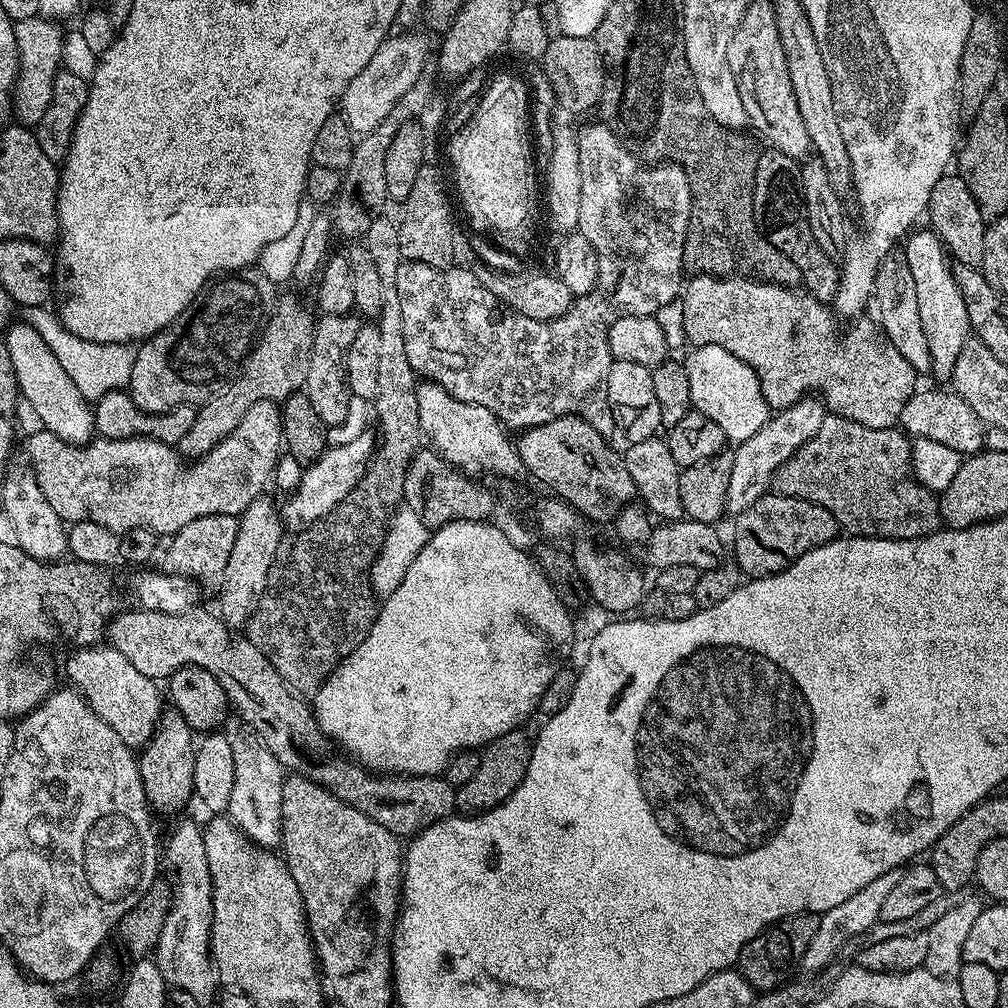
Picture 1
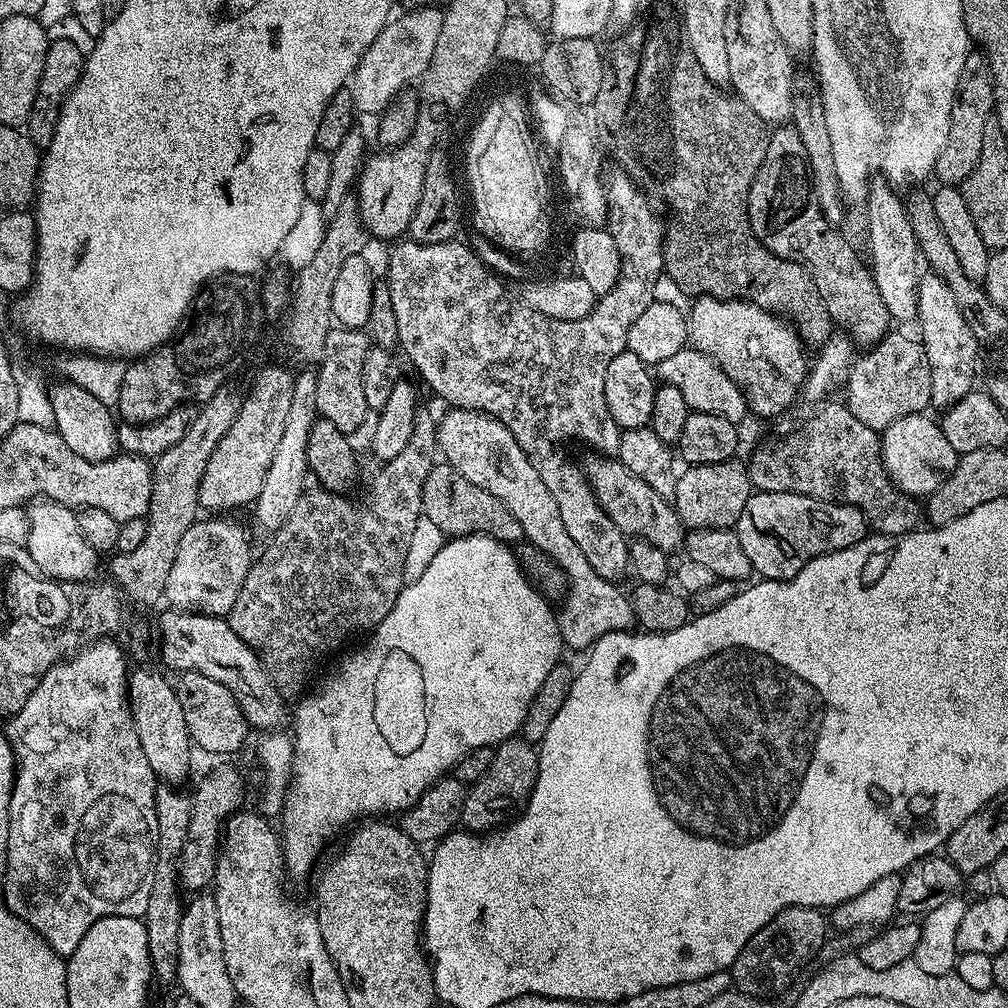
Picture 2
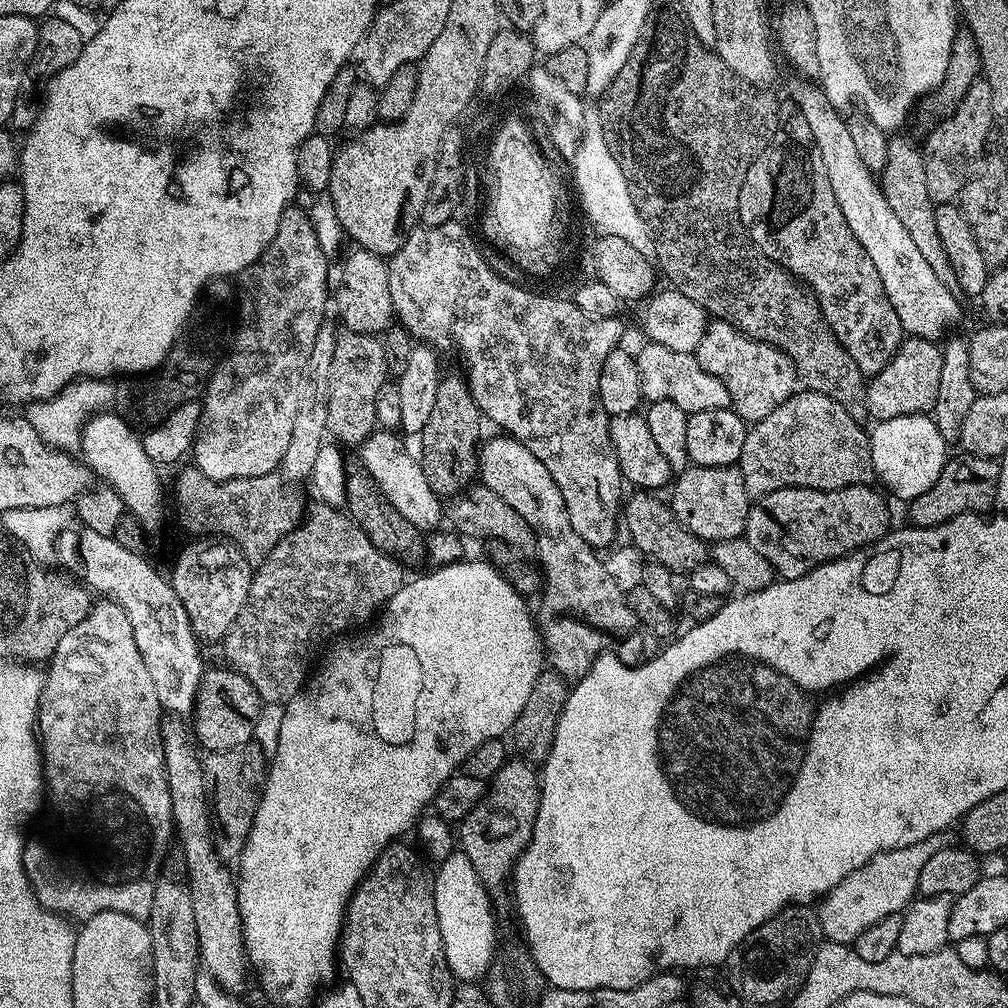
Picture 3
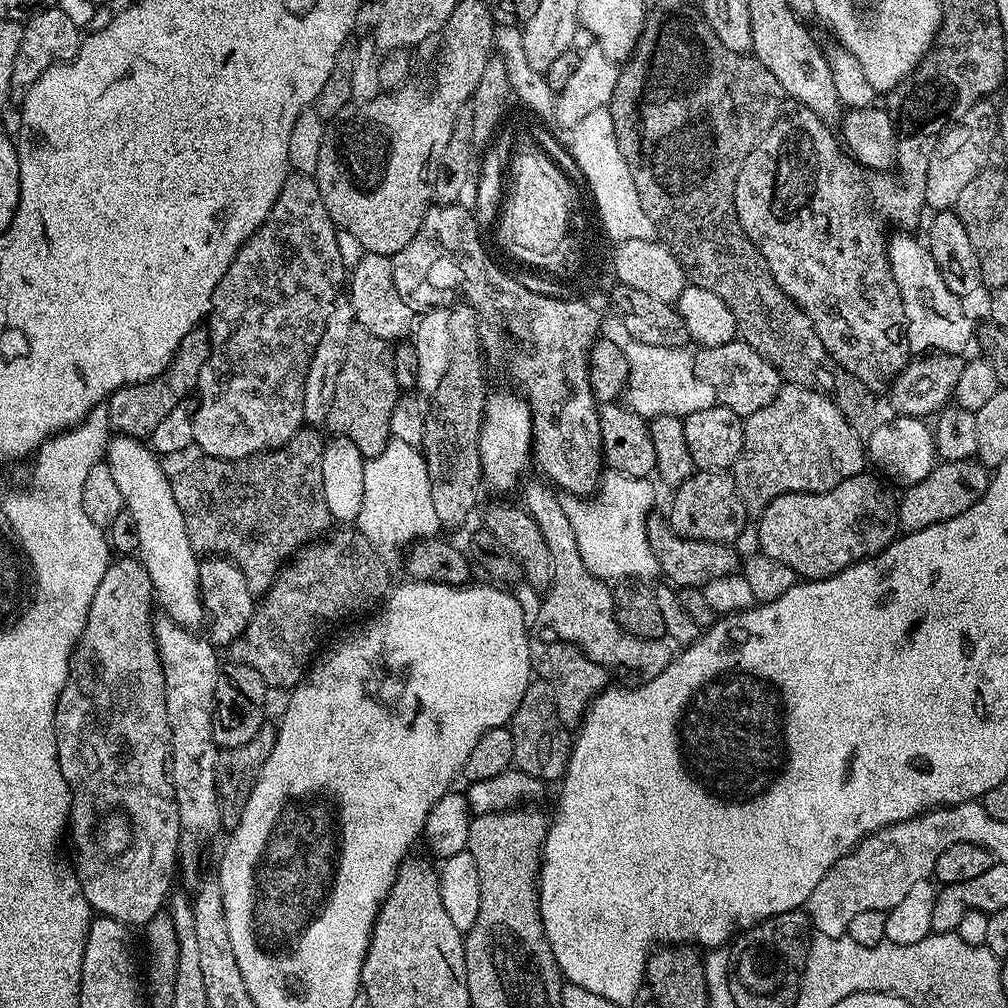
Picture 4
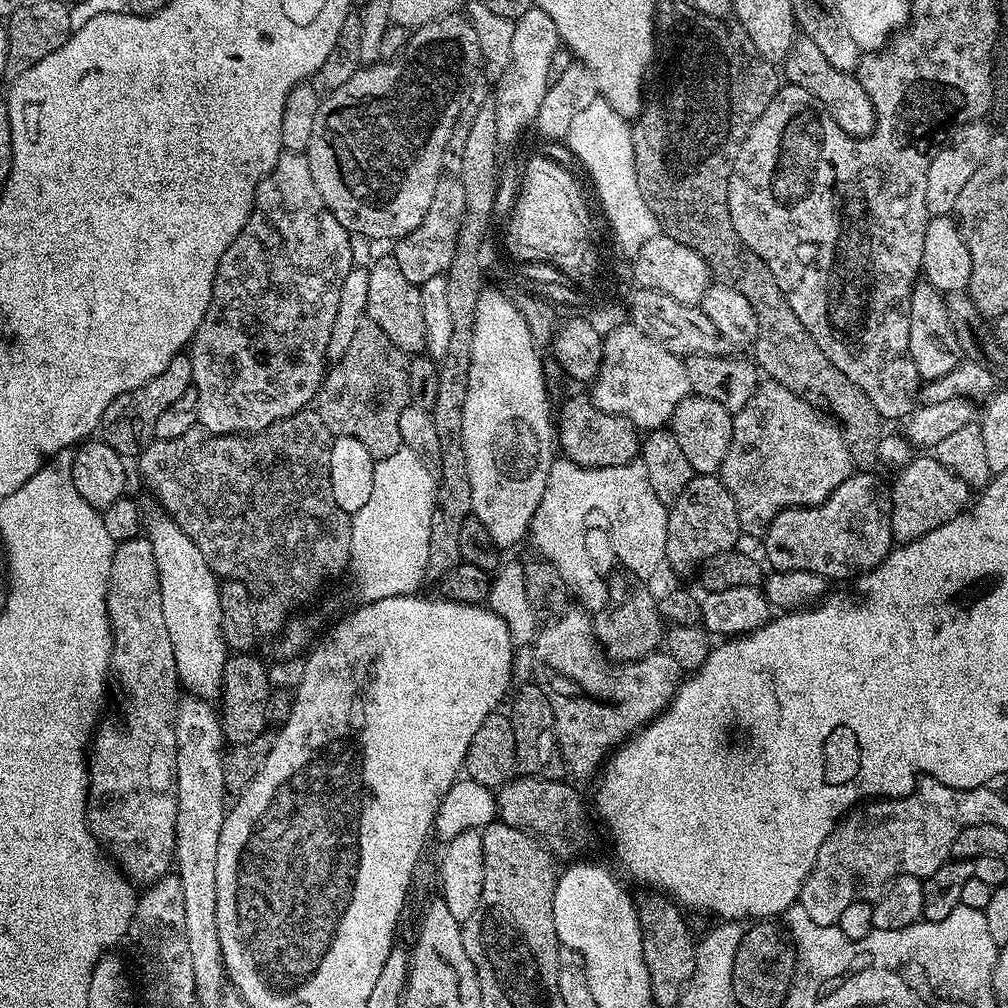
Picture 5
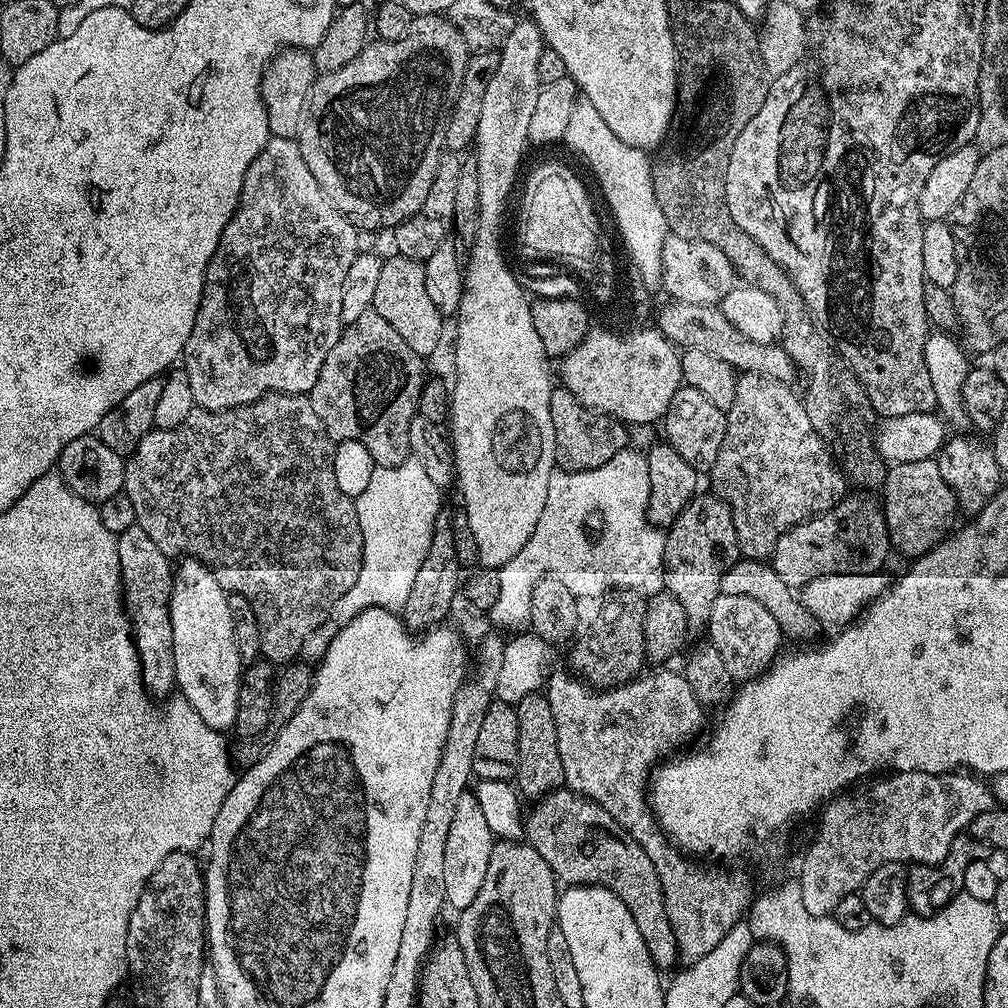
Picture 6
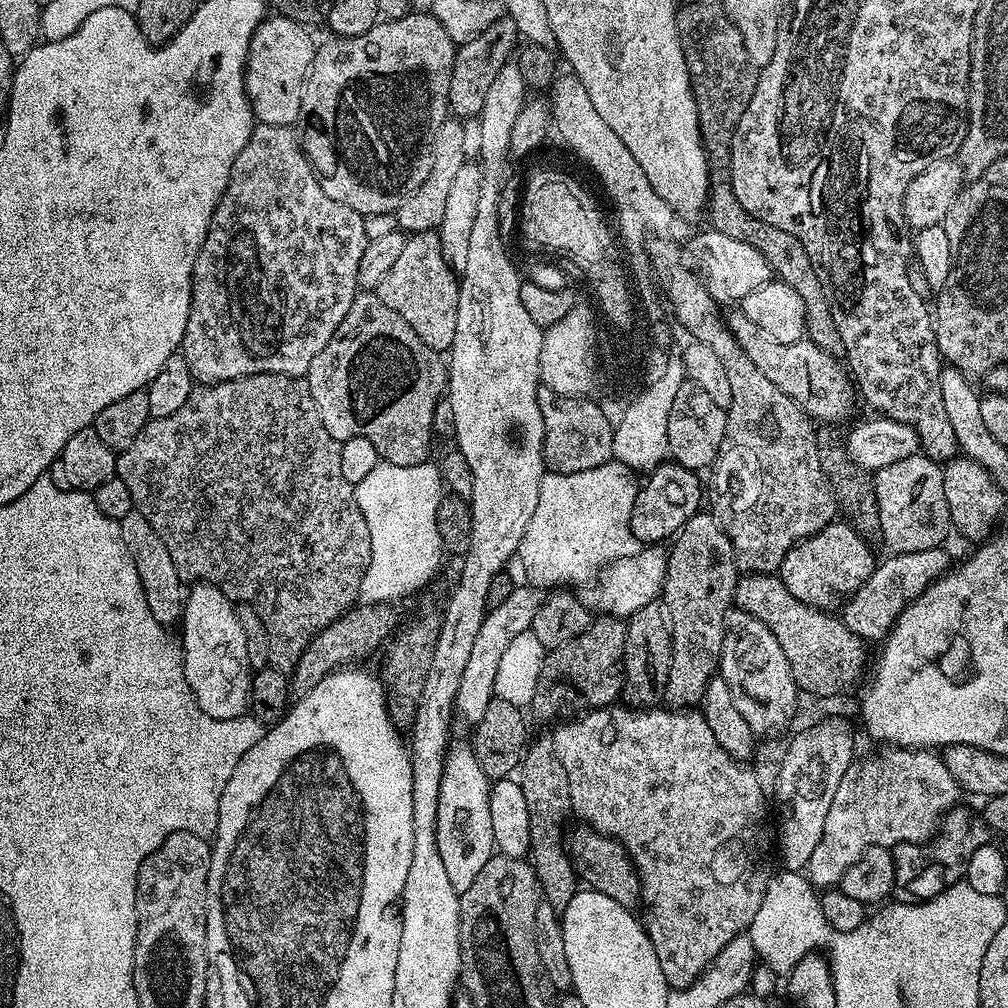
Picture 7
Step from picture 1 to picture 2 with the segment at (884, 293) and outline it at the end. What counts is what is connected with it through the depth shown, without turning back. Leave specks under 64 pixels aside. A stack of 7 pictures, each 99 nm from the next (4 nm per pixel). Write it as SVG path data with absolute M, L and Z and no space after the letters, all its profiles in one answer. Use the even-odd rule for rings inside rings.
M876 178L869 185L868 197L864 203L864 210L868 218L868 240L870 242L870 254L872 264L870 271L875 278L875 285L878 286L878 292L882 295L882 300L886 303L889 317L893 320L913 321L917 312L917 290L919 284L920 267L919 248L917 238L914 234L913 224L909 221L907 209L903 199L900 200L895 193L897 192L888 182L882 178Z

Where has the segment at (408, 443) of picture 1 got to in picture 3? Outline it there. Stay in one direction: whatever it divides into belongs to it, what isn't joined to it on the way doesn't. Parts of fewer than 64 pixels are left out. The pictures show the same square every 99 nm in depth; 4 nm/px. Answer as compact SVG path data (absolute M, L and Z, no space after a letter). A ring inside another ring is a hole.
M317 503L317 508L307 513L304 519L301 520L300 525L297 526L290 534L286 534L286 538L282 538L282 542L278 542L278 546L274 546L274 550L270 550L270 554L266 557L261 564L253 571L252 585L250 586L250 594L248 595L248 604L242 610L242 614L238 614L238 618L234 622L234 626L229 630L227 636L222 641L222 647L224 647L224 656L229 660L231 667L242 673L244 677L252 685L254 685L256 693L261 698L261 701L265 704L268 703L280 703L287 704L301 691L304 685L309 679L310 673L313 671L314 663L312 664L312 655L315 654L322 645L328 641L332 632L337 632L342 627L347 627L347 624L355 623L356 620L362 620L368 616L369 612L372 612L376 608L376 604L385 604L390 598L394 598L394 594L399 588L403 588L406 583L406 575L400 569L401 561L397 557L388 555L382 550L378 550L378 547L374 546L373 542L370 542L370 538L357 528L356 524L349 519L347 511L337 510L332 508L328 504ZM356 542L356 552L362 552L362 572L358 570L360 566L358 564L352 564L352 554L346 546L354 546Z

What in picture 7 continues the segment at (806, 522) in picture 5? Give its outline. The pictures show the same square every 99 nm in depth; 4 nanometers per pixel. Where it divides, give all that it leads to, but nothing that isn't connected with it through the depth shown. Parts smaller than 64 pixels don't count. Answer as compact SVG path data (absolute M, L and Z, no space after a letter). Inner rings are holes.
M833 522L826 525L818 534L795 544L780 563L778 575L780 580L798 598L815 608L832 610L843 605L852 593L870 578L878 563L878 556L872 553L873 545L863 540L847 522Z

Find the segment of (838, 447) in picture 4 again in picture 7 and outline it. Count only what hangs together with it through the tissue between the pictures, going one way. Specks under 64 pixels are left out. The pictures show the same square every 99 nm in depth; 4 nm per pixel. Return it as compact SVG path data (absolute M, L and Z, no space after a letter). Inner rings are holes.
M711 313L704 326L684 327L685 333L694 330L693 341L710 346L718 358L722 358L722 366L726 366L726 374L730 378L730 406L727 408L728 421L726 434L720 447L720 455L716 457L714 473L716 472L716 493L712 496L711 511L722 530L730 538L732 549L736 555L737 569L749 572L775 573L786 554L795 544L800 544L806 538L818 534L826 525L837 519L838 509L832 487L828 485L826 474L822 470L820 448L816 444L817 429L813 421L800 409L793 400L742 350L739 342L728 331L725 321L719 318L719 313Z

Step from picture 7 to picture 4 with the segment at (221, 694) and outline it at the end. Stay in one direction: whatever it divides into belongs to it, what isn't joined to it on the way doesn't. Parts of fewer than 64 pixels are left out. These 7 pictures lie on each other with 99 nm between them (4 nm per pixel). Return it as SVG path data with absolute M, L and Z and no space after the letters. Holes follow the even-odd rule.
M116 434L109 439L106 463L122 493L126 511L138 525L136 552L152 583L155 601L165 607L165 615L184 628L199 629L199 624L201 627L206 620L198 582L200 560L192 549L182 510L178 510L178 502L174 502L174 490L170 490L161 457L147 443L127 434Z

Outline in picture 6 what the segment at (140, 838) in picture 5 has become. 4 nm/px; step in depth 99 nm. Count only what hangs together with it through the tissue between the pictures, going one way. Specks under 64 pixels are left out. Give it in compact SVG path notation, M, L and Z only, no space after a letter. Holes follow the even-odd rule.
M138 525L122 530L116 537L120 563L120 587L124 589L124 607L132 622L136 653L140 656L140 673L144 687L156 698L164 698L176 688L174 674L174 626L170 626L170 594L173 561Z

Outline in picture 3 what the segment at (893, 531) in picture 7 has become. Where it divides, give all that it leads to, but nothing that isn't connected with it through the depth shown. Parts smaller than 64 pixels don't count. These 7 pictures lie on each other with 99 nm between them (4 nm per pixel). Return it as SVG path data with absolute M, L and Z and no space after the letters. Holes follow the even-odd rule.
M971 454L953 455L948 465L942 470L938 482L926 490L926 494L918 494L910 502L912 508L908 516L915 527L927 530L934 526L942 526L954 518L965 514L980 514L991 509L996 503L996 494L1000 490L1000 466L991 456L974 456Z

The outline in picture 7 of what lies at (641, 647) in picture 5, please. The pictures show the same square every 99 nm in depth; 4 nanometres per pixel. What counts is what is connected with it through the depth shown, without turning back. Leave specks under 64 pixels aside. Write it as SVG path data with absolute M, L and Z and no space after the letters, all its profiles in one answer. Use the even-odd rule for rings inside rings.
M600 614L593 619L585 632L578 634L578 638L570 638L570 642L562 642L562 646L551 649L545 655L540 667L538 686L534 690L530 711L540 720L555 721L577 710L615 705L624 691L624 650L627 629L627 623L621 617Z

